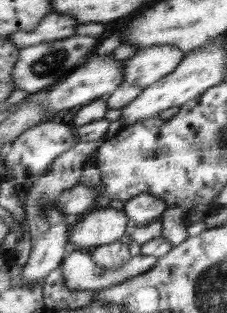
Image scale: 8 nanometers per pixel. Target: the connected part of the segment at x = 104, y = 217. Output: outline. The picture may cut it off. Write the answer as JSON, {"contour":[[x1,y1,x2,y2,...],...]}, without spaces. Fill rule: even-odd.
{"contour":[[111,206,94,208,70,226,65,250,67,253,77,251,77,248,89,251,122,240,129,231,129,216,123,210]]}

